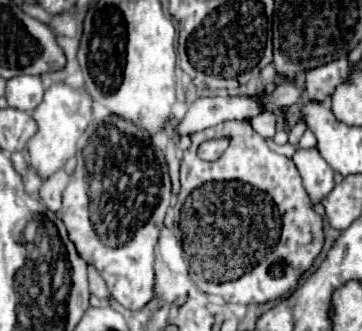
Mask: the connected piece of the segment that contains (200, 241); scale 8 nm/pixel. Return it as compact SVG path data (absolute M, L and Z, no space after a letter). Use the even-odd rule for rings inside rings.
M222 122L208 130L196 132L190 138L192 146L184 152L184 158L180 162L180 196L184 198L180 230L184 254L190 262L192 272L196 272L198 276L200 288L206 294L222 296L224 302L234 304L266 304L276 298L282 298L290 288L298 284L300 276L310 268L324 244L320 216L312 210L312 202L306 196L302 178L292 158L270 150L266 140L246 122ZM218 136L230 136L230 148L226 150L226 154L216 162L200 160L196 156L198 144L202 140Z

